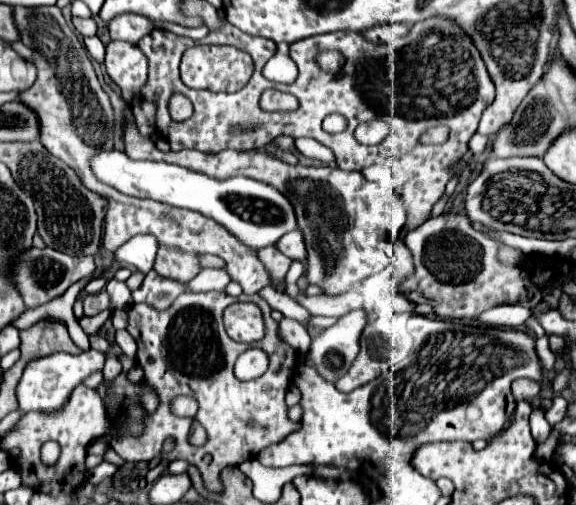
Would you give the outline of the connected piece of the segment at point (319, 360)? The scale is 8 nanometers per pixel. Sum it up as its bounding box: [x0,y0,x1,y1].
[310,311,366,383]

